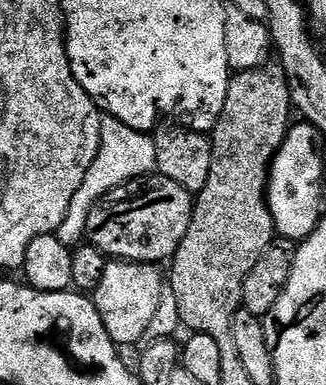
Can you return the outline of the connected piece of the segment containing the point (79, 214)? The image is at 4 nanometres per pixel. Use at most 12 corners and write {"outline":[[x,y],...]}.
{"outline":[[102,119],[101,145],[55,235],[70,250],[108,192],[157,172],[152,135]]}

